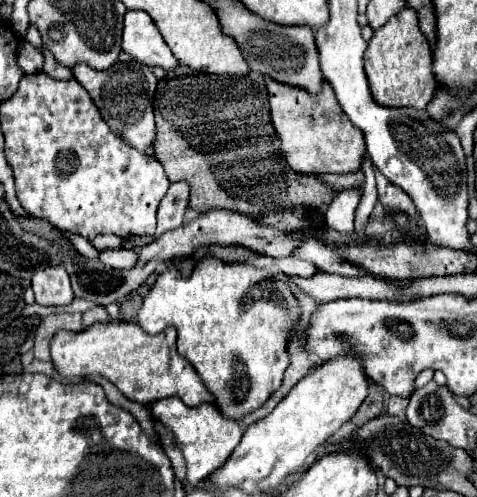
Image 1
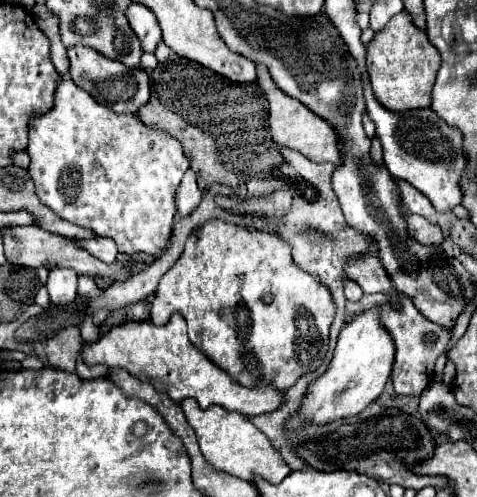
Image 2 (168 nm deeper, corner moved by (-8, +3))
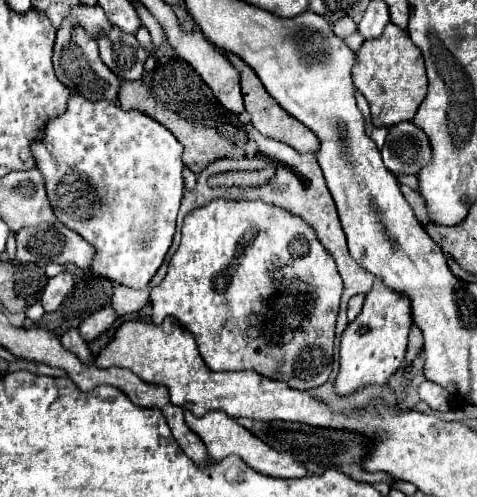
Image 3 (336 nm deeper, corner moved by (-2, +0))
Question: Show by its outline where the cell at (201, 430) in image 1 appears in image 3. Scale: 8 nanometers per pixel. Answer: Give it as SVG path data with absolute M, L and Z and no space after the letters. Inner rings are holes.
M186 412L186 424L206 444L208 456L212 460L222 460L230 454L236 454L250 468L254 468L256 472L266 474L266 476L274 476L274 478L304 478L304 476L308 476L306 468L290 452L278 452L278 450L270 448L268 444L258 440L254 434L250 434L246 428L242 428L234 418L226 416L224 412L208 412L204 416L194 416L192 412Z

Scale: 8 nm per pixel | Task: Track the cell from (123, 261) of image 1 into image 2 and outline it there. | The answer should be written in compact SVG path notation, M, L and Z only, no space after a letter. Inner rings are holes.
M94 237L94 239L88 239L88 241L76 241L76 245L88 249L94 257L100 257L100 261L104 261L104 263L112 263L118 257L116 243L112 239L106 239L106 237Z

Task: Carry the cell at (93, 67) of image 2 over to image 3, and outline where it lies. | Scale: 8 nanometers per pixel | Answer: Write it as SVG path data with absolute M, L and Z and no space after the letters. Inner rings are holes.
M66 18L62 20L62 24L60 24L58 32L56 32L52 62L54 62L56 76L70 90L76 90L78 94L82 94L88 100L110 100L110 102L116 102L118 88L120 88L122 80L102 62L102 58L98 54L96 40L90 34L86 34L86 30L82 26L72 24Z

